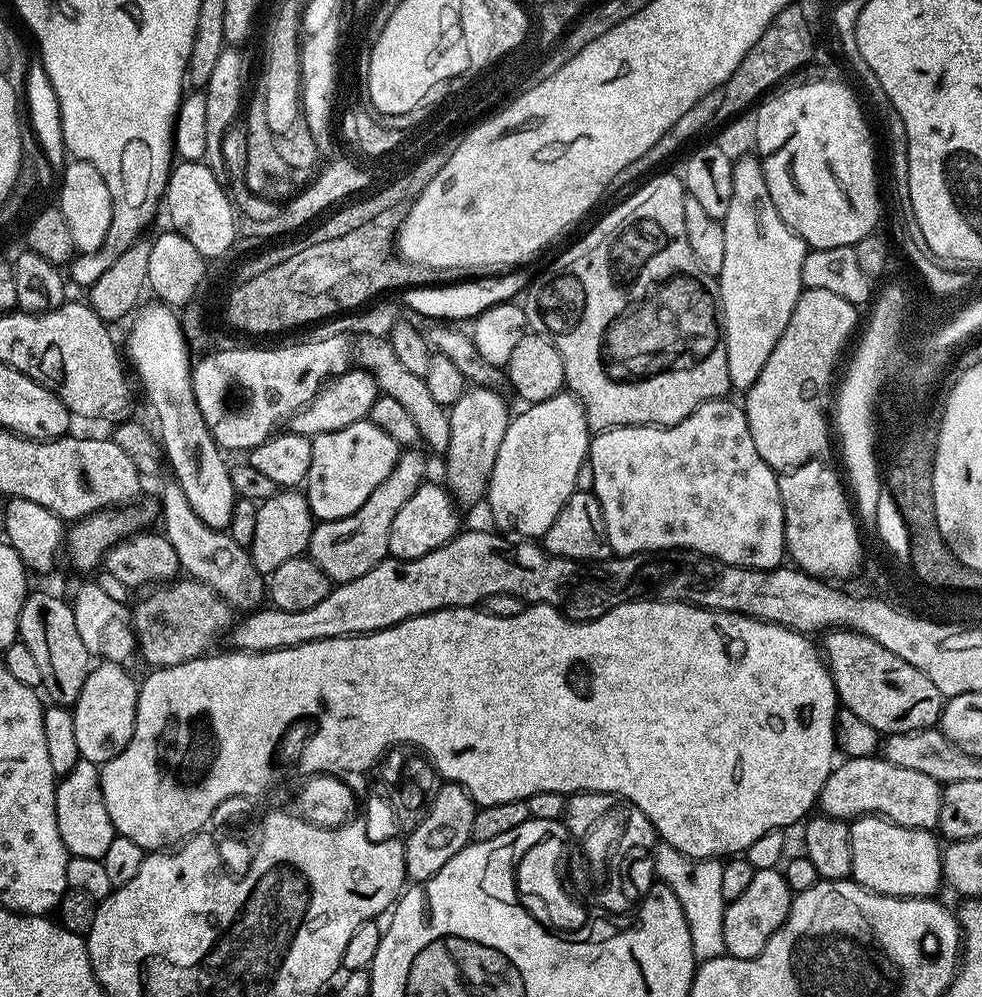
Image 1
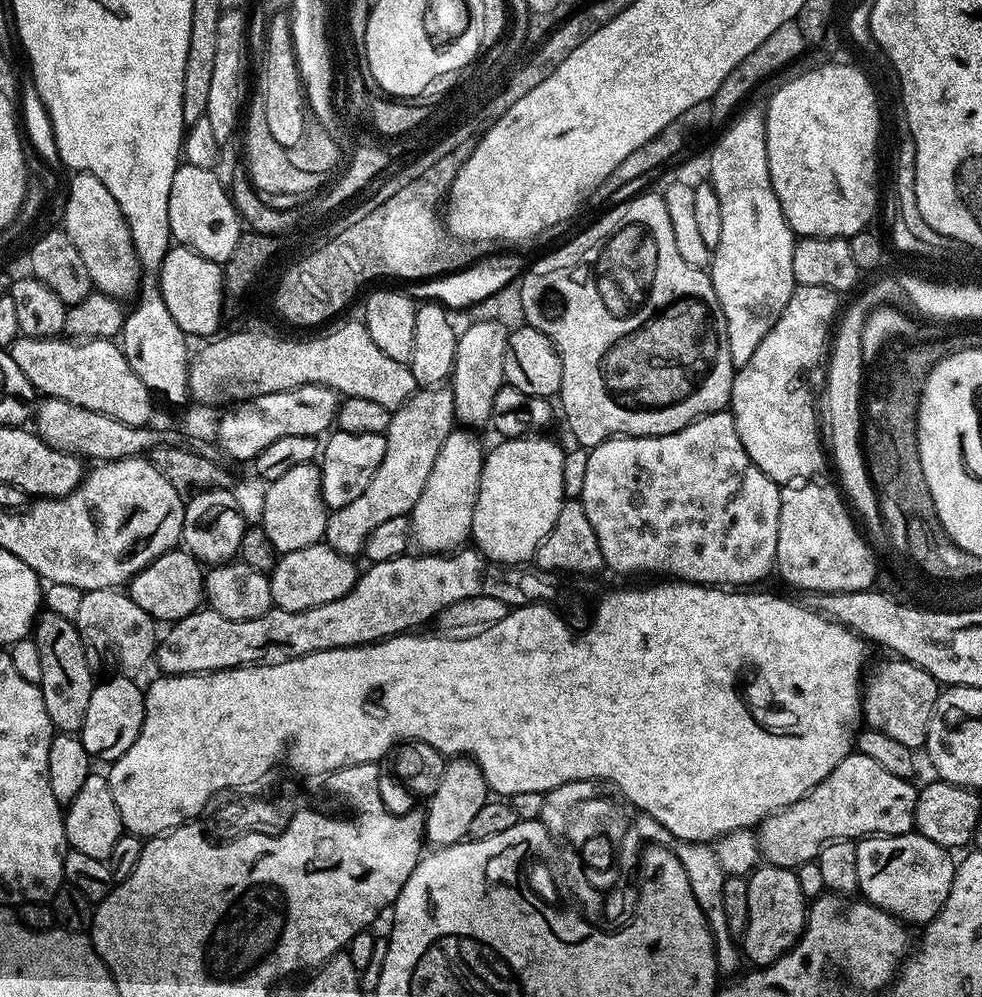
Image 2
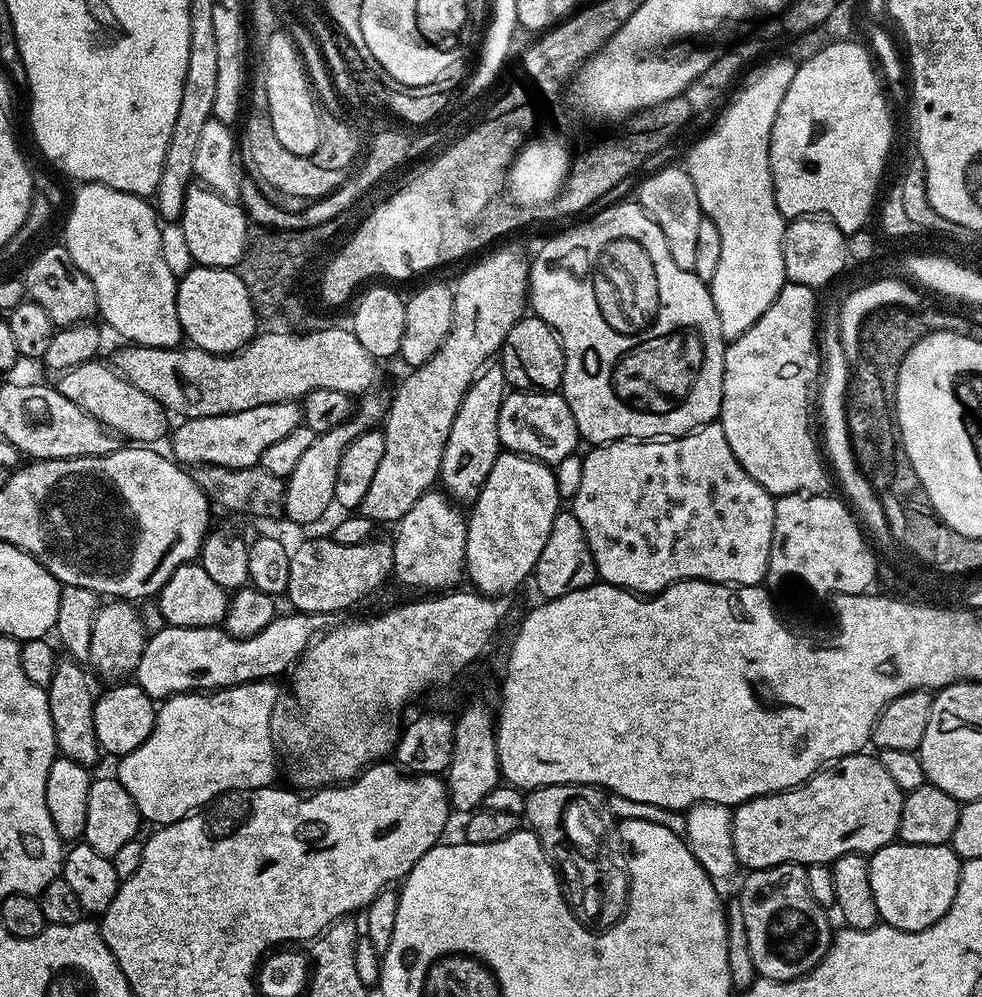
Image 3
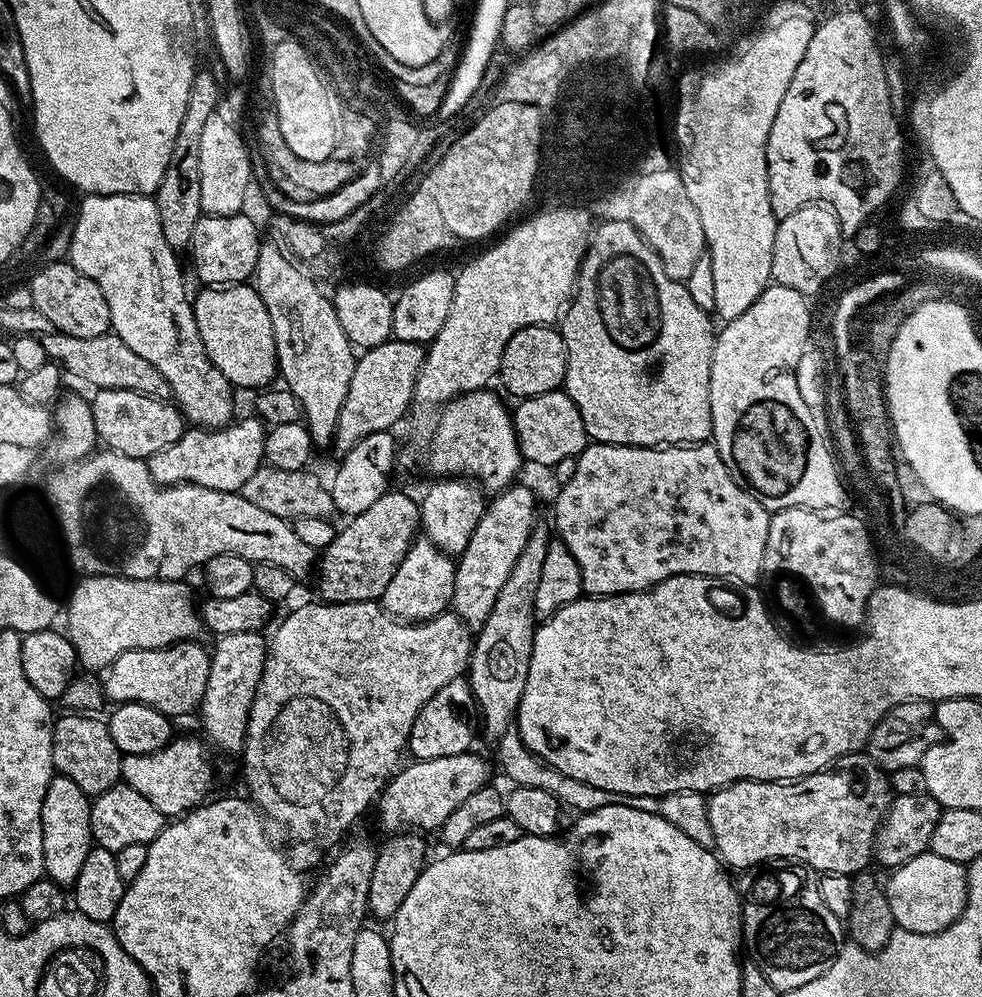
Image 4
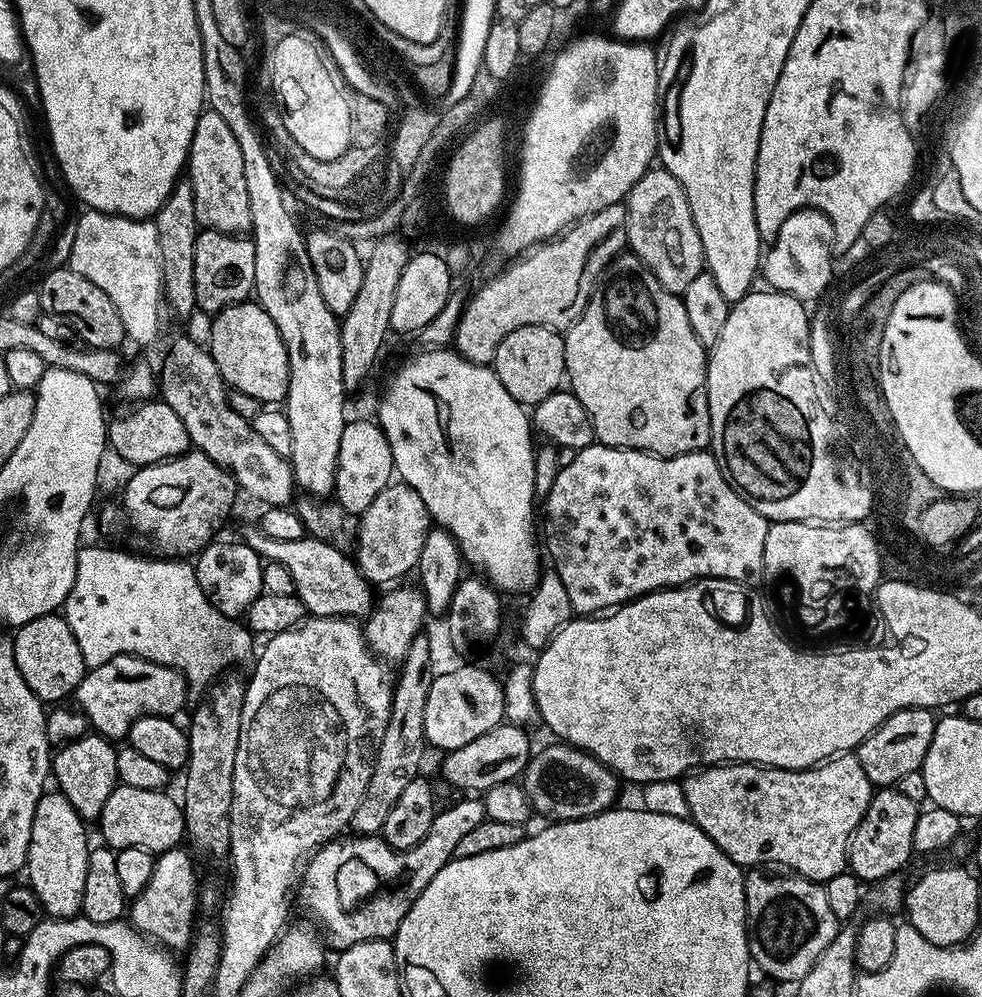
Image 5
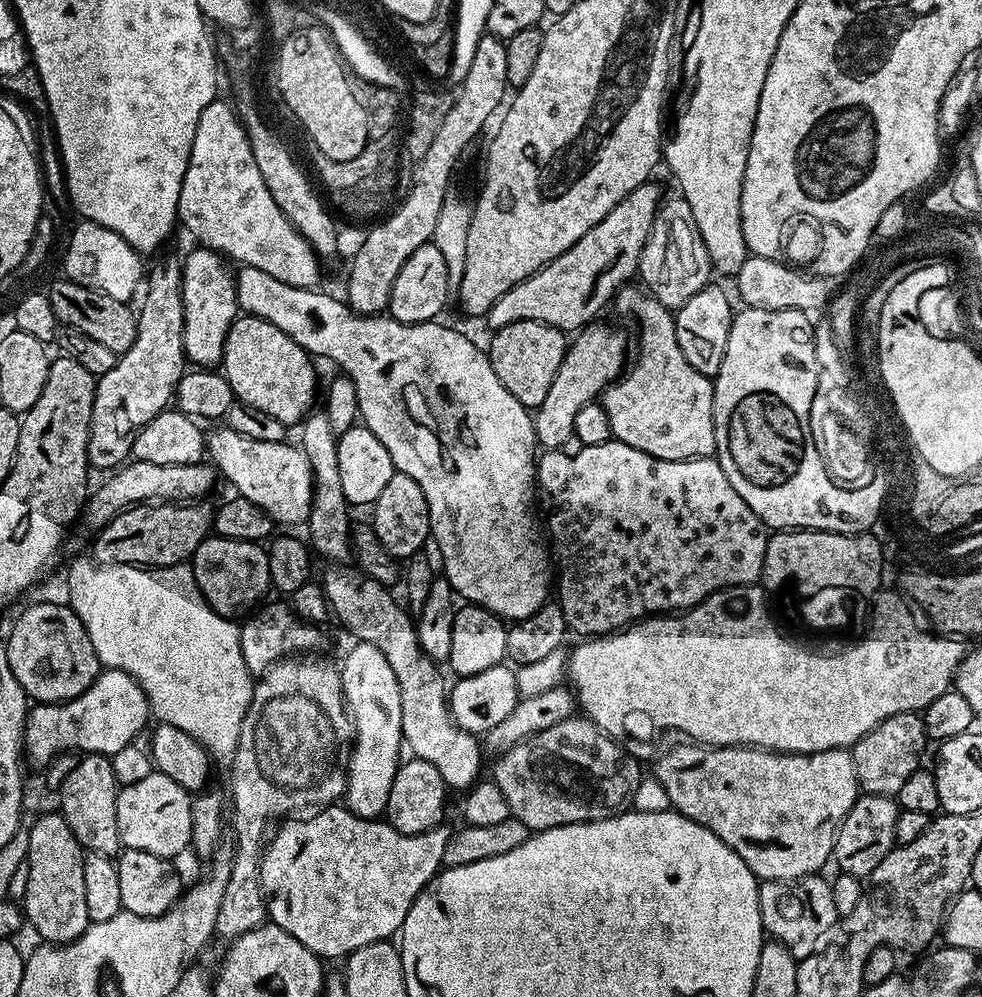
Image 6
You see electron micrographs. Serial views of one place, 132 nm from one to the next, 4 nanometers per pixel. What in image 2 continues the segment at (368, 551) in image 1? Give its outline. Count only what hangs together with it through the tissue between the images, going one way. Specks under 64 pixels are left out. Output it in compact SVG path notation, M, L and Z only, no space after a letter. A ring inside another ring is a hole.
M448 386L421 387L402 407L395 409L392 412L390 426L384 433L386 454L382 454L382 466L374 470L374 478L370 478L366 490L362 490L362 494L358 494L354 502L346 502L346 506L335 509L329 515L323 543L331 546L338 554L356 558L363 553L366 538L370 538L370 534L377 526L382 526L382 522L390 522L390 518L408 516L412 507L418 502L419 496L422 495L422 489L426 486L426 478L430 478L430 470L435 460L438 459L438 450L442 450L442 442L446 442L448 435L454 431L456 423L454 398L452 389Z

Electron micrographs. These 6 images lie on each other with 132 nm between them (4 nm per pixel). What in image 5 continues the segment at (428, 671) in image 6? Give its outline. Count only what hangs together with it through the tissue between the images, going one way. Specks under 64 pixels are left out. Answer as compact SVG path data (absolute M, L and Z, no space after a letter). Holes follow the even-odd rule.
M256 526L246 529L242 540L265 561L273 560L290 570L296 597L304 603L305 613L345 618L364 618L371 613L374 607L373 585L361 574L360 567L349 553L334 550L334 546L326 546L326 542L313 540L307 534L294 542L278 542L278 538L270 538Z

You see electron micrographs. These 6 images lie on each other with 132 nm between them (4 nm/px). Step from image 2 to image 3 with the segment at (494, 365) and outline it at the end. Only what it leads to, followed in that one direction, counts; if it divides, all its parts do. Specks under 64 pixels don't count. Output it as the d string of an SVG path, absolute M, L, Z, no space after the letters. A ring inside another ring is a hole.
M499 366L485 367L484 371L466 390L458 414L454 414L454 426L450 426L450 438L446 438L446 450L442 450L439 487L449 500L460 506L475 504L494 462L499 458L502 445L498 438L498 410L506 395L504 372Z

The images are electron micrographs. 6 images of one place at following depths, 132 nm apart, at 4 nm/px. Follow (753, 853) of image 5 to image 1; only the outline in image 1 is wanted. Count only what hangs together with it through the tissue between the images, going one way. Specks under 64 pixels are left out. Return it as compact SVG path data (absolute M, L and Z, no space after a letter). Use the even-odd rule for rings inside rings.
M879 755L854 758L853 760L845 759L843 763L837 763L833 767L820 791L818 808L823 815L849 822L861 816L883 816L884 819L891 820L898 826L929 830L935 829L939 825L944 790L934 778L929 778L927 774L922 774L919 770L906 770L906 766L894 766Z

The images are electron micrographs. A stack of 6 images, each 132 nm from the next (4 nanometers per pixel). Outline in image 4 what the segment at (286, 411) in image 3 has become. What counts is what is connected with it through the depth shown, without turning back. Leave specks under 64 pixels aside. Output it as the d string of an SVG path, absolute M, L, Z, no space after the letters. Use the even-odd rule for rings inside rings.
M259 418L240 420L226 428L189 427L166 450L149 456L146 463L150 474L165 486L170 484L197 484L210 490L239 492L242 485L250 479L250 474L265 463L264 434L266 425ZM240 420L240 421L239 421Z

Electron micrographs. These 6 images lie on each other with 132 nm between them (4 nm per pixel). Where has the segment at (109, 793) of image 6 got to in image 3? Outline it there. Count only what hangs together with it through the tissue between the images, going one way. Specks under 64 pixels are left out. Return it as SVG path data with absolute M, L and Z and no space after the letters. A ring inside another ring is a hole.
M71 658L57 659L54 678L46 689L50 702L50 722L54 722L54 738L57 753L65 760L73 760L85 766L92 766L102 749L98 734L94 734L94 691L81 665Z

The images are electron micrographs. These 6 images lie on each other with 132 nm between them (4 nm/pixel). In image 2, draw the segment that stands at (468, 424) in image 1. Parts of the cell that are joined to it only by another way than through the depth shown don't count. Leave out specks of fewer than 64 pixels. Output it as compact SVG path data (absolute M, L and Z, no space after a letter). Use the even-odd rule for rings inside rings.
M454 430L446 442L442 442L442 450L438 450L438 459L430 470L430 478L426 478L422 495L410 513L412 540L415 547L416 544L420 547L417 549L421 553L447 554L469 543L486 455L486 448L480 445L480 440L475 435L479 436L472 430Z

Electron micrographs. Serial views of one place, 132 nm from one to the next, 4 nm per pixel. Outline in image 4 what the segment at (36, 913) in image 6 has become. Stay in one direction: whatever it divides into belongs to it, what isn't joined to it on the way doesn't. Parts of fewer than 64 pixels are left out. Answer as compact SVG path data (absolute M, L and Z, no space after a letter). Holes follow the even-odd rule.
M53 775L50 786L46 786L46 798L42 798L42 858L44 859L44 876L61 886L75 885L78 870L86 862L86 854L94 846L90 814L92 800L70 782L70 778Z

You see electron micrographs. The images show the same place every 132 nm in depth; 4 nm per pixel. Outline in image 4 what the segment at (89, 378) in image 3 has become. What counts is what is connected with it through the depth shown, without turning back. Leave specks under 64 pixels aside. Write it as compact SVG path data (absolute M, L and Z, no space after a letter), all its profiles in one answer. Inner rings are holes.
M102 388L91 393L92 417L97 441L105 449L147 461L149 456L166 450L186 431L184 415L175 403L155 396L143 396L134 390ZM168 403L168 404L167 404Z

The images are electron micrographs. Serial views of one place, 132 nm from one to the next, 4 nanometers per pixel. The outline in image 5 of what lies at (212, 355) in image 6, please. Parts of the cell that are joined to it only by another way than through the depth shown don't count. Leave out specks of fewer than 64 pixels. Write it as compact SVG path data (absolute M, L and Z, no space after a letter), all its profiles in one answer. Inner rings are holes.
M204 230L194 246L194 298L202 313L215 314L231 304L243 304L253 295L254 242L244 234Z

